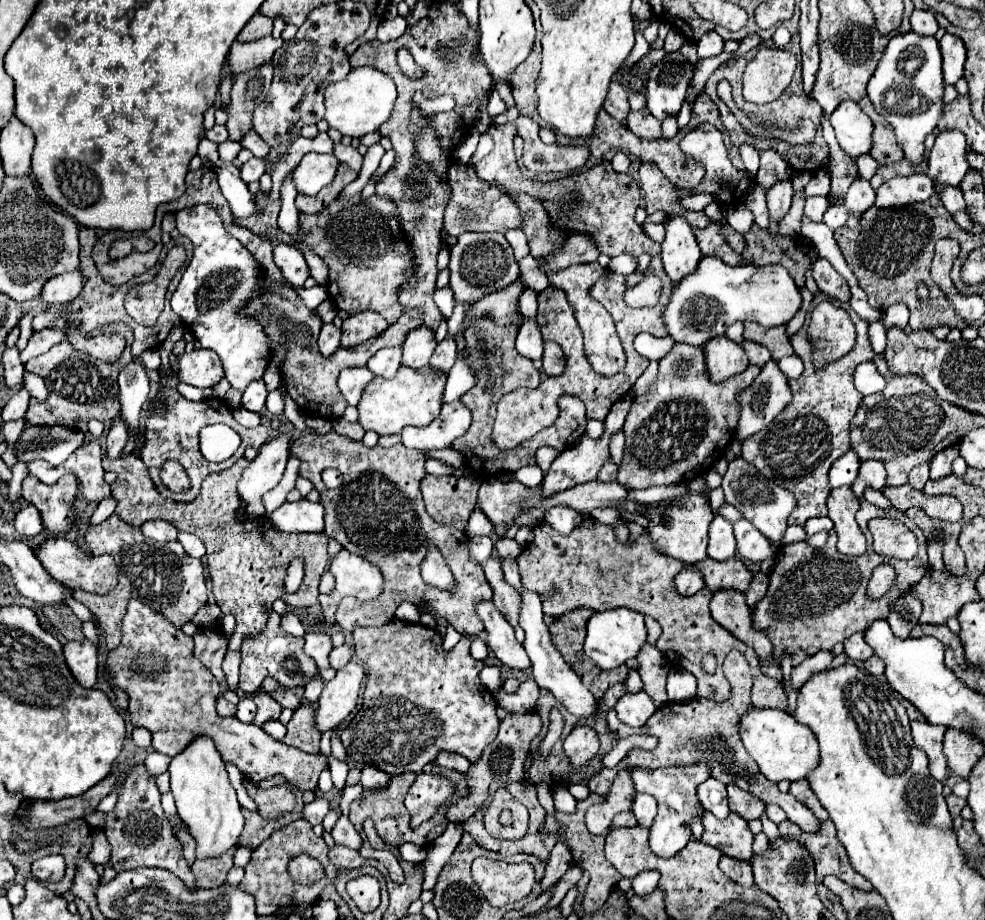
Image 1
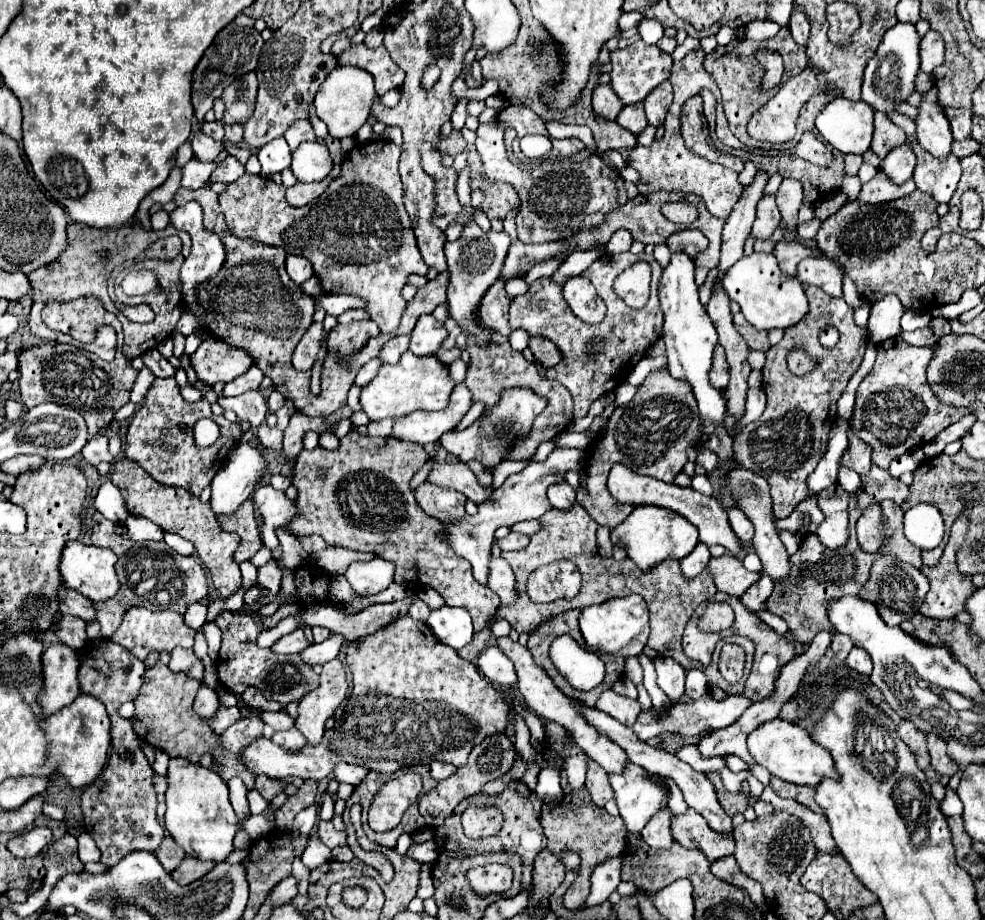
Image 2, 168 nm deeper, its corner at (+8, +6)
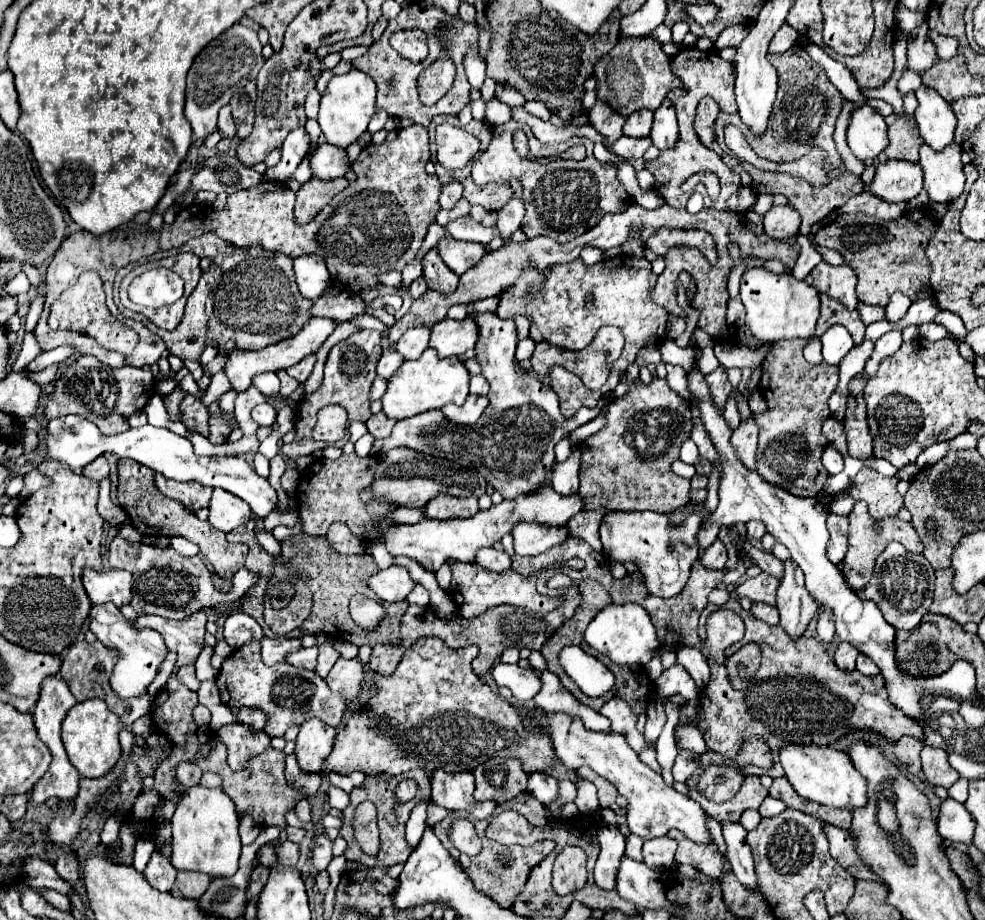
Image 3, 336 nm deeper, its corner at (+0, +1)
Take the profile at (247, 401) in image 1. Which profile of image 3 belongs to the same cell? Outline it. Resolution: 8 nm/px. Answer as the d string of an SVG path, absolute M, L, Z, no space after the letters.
M260 403L252 409L252 419L260 427L272 427L276 423L276 409L270 403Z

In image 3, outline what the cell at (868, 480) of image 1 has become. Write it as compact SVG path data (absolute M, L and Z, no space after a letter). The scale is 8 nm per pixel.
M852 379L850 381L850 397L848 409L844 417L844 431L848 437L848 455L856 459L870 459L872 457L872 435L866 423L866 403L862 399L866 379Z

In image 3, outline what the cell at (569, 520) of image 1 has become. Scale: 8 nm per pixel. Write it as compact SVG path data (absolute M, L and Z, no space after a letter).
M572 447L570 457L564 463L556 463L550 483L560 495L576 495L578 493L578 473L580 473L580 449Z

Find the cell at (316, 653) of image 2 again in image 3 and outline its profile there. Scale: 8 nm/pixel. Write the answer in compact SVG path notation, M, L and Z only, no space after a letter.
M310 647L310 649L300 649L292 655L288 655L288 663L294 665L294 667L300 667L300 669L316 669L316 659L318 659L318 649L316 647Z

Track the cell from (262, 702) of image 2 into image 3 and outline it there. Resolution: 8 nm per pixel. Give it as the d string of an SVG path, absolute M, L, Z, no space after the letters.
M240 707L236 717L240 723L246 723L246 725L256 727L256 729L264 729L268 723L268 715L264 715L264 711L254 709L254 707Z

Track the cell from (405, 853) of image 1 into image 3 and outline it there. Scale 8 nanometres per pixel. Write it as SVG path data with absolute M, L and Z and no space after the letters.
M420 803L412 809L412 815L406 823L406 841L408 841L408 847L416 847L422 839L422 833L426 829L426 803Z

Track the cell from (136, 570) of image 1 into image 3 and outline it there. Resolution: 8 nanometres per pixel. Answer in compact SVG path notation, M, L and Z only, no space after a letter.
M116 535L108 549L108 563L114 569L128 569L134 575L132 583L132 601L120 607L120 613L128 621L136 621L140 615L160 615L168 619L184 619L194 611L216 607L220 603L238 601L252 587L259 577L242 568L234 574L232 586L228 593L220 593L214 589L210 571L204 561L196 555L192 559L182 557L176 549L156 549L144 543L128 543L120 535Z

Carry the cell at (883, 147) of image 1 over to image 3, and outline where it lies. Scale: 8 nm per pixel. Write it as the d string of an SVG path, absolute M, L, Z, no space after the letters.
M896 119L888 127L888 139L890 139L890 145L884 149L886 157L918 161L918 145L922 143L922 137L918 135L918 129L914 125L904 123L902 119Z

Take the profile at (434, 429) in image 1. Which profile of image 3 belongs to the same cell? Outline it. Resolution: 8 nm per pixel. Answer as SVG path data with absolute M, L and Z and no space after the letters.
M468 395L464 405L444 405L442 413L448 421L452 423L460 423L460 425L474 425L480 415L484 413L484 409L488 407L488 399L486 397L478 397L478 395Z

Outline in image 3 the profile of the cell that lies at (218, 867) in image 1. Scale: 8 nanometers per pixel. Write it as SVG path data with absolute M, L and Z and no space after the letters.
M180 871L176 877L176 883L172 887L172 895L180 895L186 899L198 899L208 889L208 883L212 881L210 875L200 871Z

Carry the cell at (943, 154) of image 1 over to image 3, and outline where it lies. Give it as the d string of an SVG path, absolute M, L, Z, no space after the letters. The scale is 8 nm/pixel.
M924 85L916 91L916 99L918 109L914 113L914 119L918 123L920 135L932 149L942 151L954 141L956 117L952 113L952 107L936 91Z

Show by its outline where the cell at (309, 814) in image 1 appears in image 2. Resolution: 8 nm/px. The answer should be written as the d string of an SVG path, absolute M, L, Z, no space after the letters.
M170 758L168 762L168 792L166 792L166 830L176 840L176 844L194 858L200 860L212 860L212 862L224 862L228 854L234 850L232 838L240 828L246 828L252 840L262 838L274 828L274 820L266 820L262 814L252 816L256 820L246 820L244 824L238 822L230 798L228 798L228 786L226 782L208 768L202 768L200 764L190 764L184 758Z

